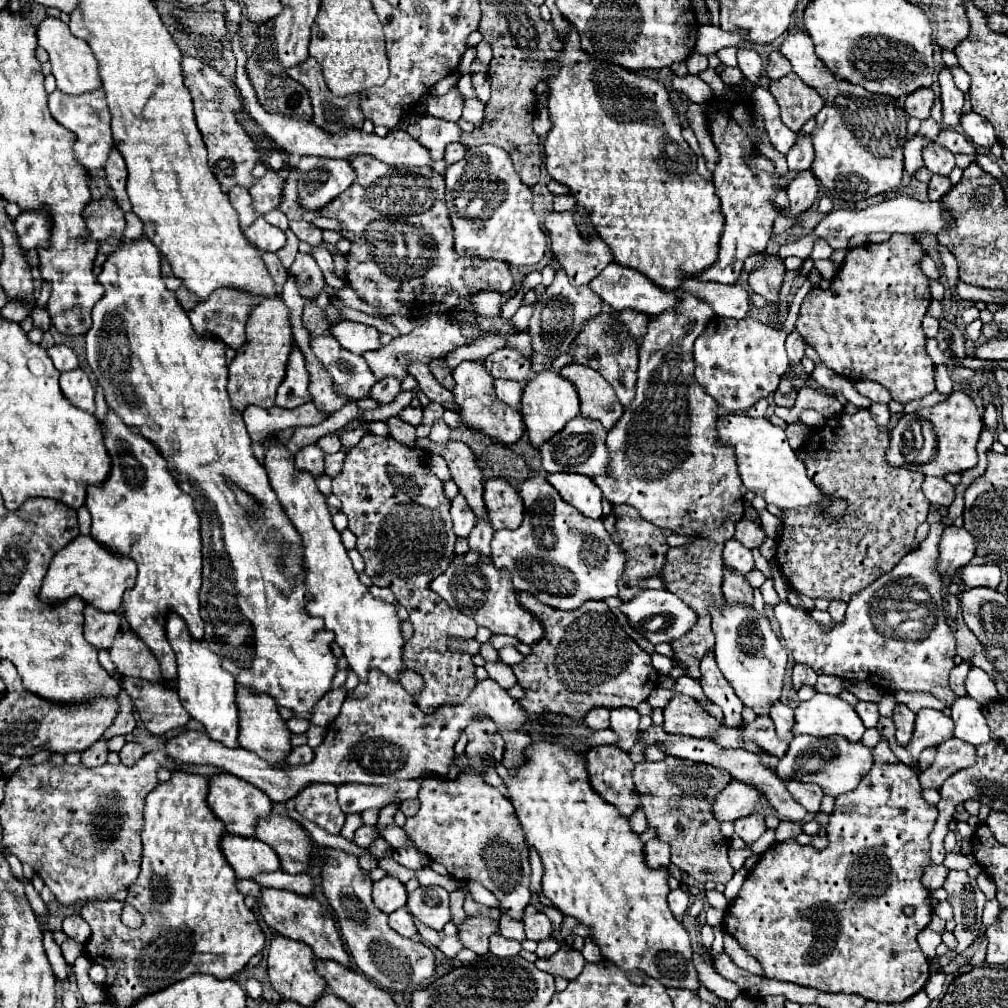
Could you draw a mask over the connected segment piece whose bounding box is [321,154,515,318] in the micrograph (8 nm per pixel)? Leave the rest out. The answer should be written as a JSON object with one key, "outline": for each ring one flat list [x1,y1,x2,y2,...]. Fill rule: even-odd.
{"outline":[[367,154,355,156,351,160,351,168,357,174,355,182,339,194,339,198,323,206,321,216,339,220,341,236,351,242,351,250,345,256,345,278,363,302,375,306,383,314,405,312,421,318,429,312,449,314,477,292,507,294,515,288,515,280,505,262,479,262,477,258,459,258,459,254,455,254,451,220,447,218,447,206,443,206,445,186,439,172,431,168,395,168]]}

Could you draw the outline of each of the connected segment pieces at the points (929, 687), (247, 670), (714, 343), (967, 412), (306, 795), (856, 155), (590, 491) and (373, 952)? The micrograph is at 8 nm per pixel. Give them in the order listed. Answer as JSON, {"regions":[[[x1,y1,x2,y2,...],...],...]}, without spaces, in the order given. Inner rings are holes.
{"regions":[[[937,522,929,528,927,540,923,540,921,548,915,552,909,552,897,566,891,570,891,574,883,574,883,578,877,578,867,590,855,594,855,598,847,604,847,616,841,626,837,626,831,632,823,632,815,620,807,612,799,612,791,608,787,602,775,606,775,616,781,626,781,636,785,640,785,646,793,652,795,662,811,666,817,674,833,674,849,682,867,681,877,688,883,688,885,692,905,690,905,692,931,692,933,696,945,700,949,706,955,702,955,694,949,688,949,672,955,666,955,638,951,634,951,628,947,624,943,598,941,598,941,576,937,572,937,558,939,558,939,538,943,534,945,526,943,522],[889,604,895,604,893,610,889,610],[913,604,911,610,905,610,901,606]],[[143,238,143,240,135,240,135,242,123,242,121,250,113,252,109,256,109,260,103,264,103,272,99,274,99,282,107,288,105,296,95,304,93,310,93,326,87,332,87,362,95,374,95,382,103,388,105,394,105,402,109,406,109,410,115,410,119,414,119,418,123,422,127,422,127,426,131,426,131,430,135,430,139,436,147,438,157,450,159,454,167,460,167,470,171,472,171,476,175,478,175,482,179,484,179,488,189,494,195,502,195,508,199,512,201,518,201,542,203,542,203,586,201,586,201,618,205,622,205,642,209,646,209,650,213,650,217,656,221,656,221,664,227,672,231,672,235,676,235,680,247,688,253,688,257,692,265,692,269,694,279,706,289,708,295,718,305,718,309,720,313,714,315,704,331,690,331,682,335,678,337,672,337,658,331,652,331,642,333,642,333,634,323,630,323,620,319,617,309,616,307,613,307,601,311,598,305,590,305,586,301,584,303,580,299,580,299,576,303,576,303,544,301,544,301,536,297,534,297,530,291,526,289,518,285,516,285,512,279,506,277,494,273,492,267,472,265,468,257,462,257,458,251,452,251,438,245,430,243,424,243,416,233,410,229,394,227,394,227,362,225,362,225,346,221,342,215,342,215,338,199,338,199,334,195,334,191,330,191,322,187,312,181,308,181,304,177,302,175,294,169,292,165,288,165,282,161,278,161,270,159,270,159,250,155,250,155,246],[229,482,233,482,237,488,241,488,245,494,249,494,257,508,253,510,253,514,249,514,235,498,233,490,229,488]],[[809,280,797,290,792,301,787,319,781,330,775,330,757,318,721,318,715,316,707,324,705,332,695,340,695,378,711,394,719,406,729,412,745,412,757,400,767,398,779,386,781,376,789,368,785,338,795,329,799,313,799,304,809,294]],[[951,392,949,398,933,408,923,408,915,414,905,414,891,432,891,444,887,450,889,466,905,466,925,476,961,474,977,466,975,446,983,430,981,414,973,398,965,392]],[[309,786,293,800,295,810,323,830,339,832,339,824,345,824,345,814,339,810,335,790,335,786]],[[805,32,789,34,779,52,791,62,791,70,803,82,811,84,825,98,825,106,817,114,817,124,811,132,811,144,815,148,811,172,827,188,829,196,861,202,877,194,899,190,903,174,903,142,907,134,907,114,903,114,903,106,889,96,867,92,845,80,835,80,817,58,813,40]],[[547,474,547,482,559,492,559,496,577,508,587,518,599,520,603,514,601,508,601,494,595,482,583,474]],[[327,846,323,848,321,888,331,908,335,910,337,924,355,966,375,984,395,992,409,992,413,988,427,986,435,970,433,952,419,940,403,938,395,934,395,930,391,930,391,926,387,924,387,916,379,908,375,908,371,900,371,886,373,882,369,878,369,872,359,866,357,856]]]}

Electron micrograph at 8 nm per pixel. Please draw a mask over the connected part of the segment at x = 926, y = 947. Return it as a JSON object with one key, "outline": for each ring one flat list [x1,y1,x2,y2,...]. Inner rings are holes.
{"outline":[[925,928,925,930,921,930,921,932,919,932,917,940,919,940,919,946,921,946,923,954,931,960,931,958,935,956,935,948,941,944,941,934,937,934,937,932,933,932,933,930]]}

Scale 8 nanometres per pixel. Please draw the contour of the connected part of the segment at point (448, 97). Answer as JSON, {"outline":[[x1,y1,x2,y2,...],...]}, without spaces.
{"outline":[[451,88,447,94,443,96,435,96,431,94,427,98,427,114,433,118,441,118,441,120,449,120,449,122,457,122,461,118,461,110,463,110,463,102,459,98,459,88]]}

